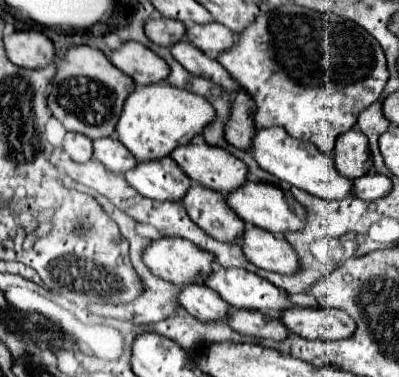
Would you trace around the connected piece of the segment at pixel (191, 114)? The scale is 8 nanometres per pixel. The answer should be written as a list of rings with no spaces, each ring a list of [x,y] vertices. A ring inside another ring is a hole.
[[[169,84],[137,86],[125,100],[125,108],[117,124],[117,138],[129,148],[137,162],[161,160],[169,156],[173,148],[189,144],[193,136],[201,134],[201,130],[213,122],[213,118],[213,106],[203,96]]]

